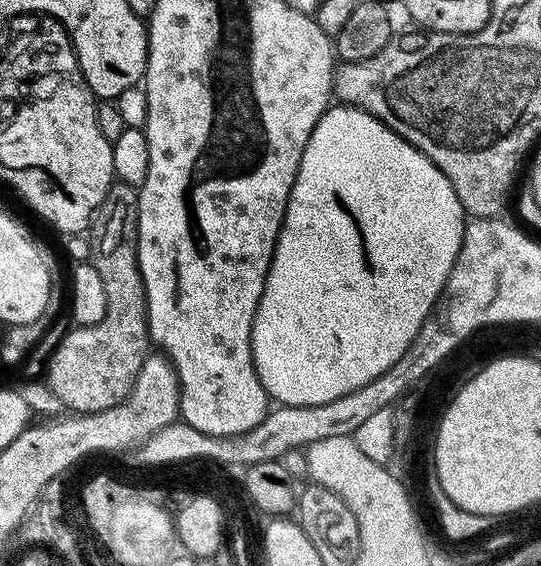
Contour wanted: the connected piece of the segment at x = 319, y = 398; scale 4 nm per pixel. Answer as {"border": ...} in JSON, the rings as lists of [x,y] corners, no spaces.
{"border":[[[334,104],[322,115],[300,160],[298,175],[286,205],[286,221],[278,233],[278,245],[274,247],[274,258],[270,261],[270,271],[266,277],[266,287],[258,301],[258,311],[254,317],[254,371],[262,381],[267,395],[275,398],[275,403],[284,406],[315,406],[328,400],[336,400],[372,380],[376,380],[385,370],[391,370],[400,356],[409,350],[414,337],[420,332],[424,320],[434,308],[434,303],[442,295],[448,276],[454,267],[456,256],[462,247],[462,237],[466,231],[468,215],[462,209],[456,192],[450,182],[424,157],[415,146],[409,146],[399,134],[392,132],[380,120],[356,106]]]}

